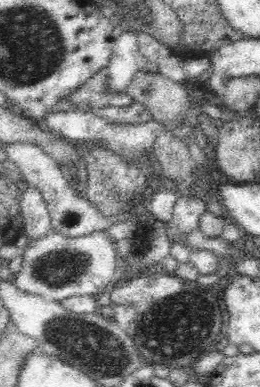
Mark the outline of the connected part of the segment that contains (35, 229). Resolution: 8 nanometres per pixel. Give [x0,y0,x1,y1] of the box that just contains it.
[19,185,51,240]

